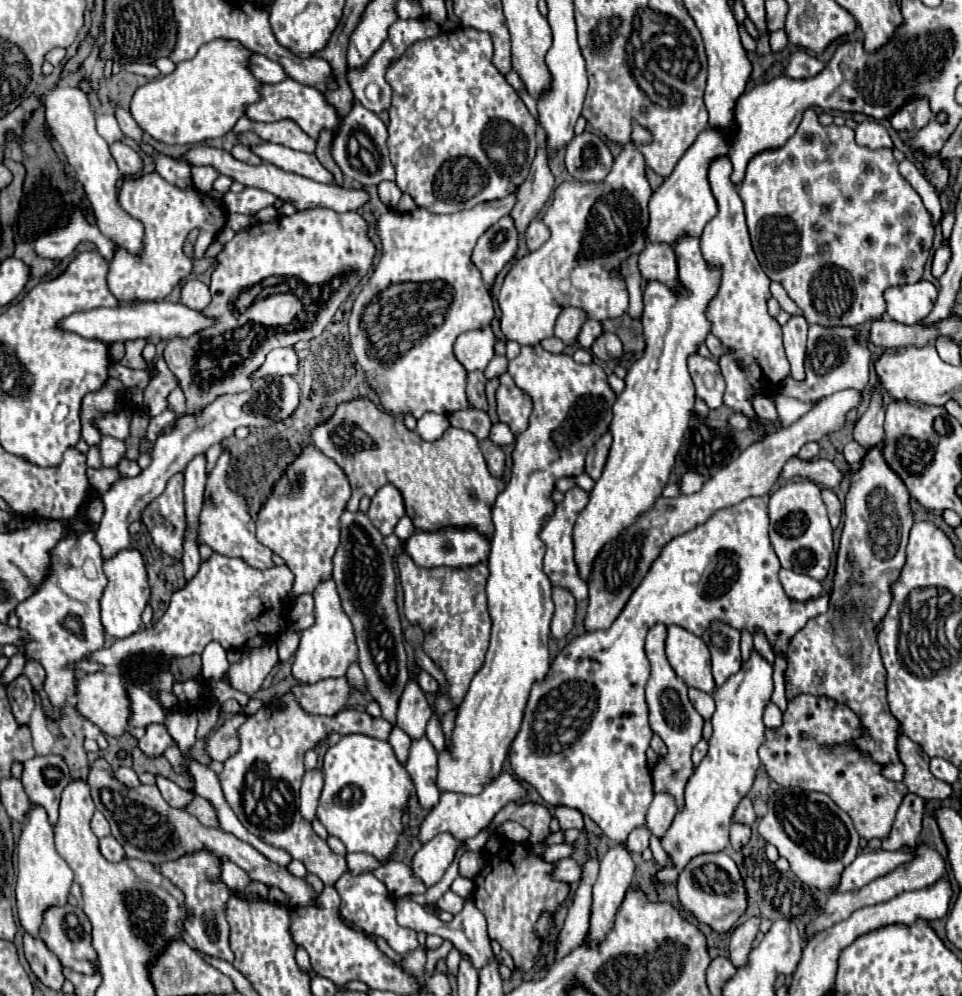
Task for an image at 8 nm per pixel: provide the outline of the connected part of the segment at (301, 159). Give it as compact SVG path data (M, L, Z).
M260 142L260 144L252 144L250 150L260 156L264 162L274 164L286 172L292 174L300 174L306 176L314 182L324 182L324 184L332 184L332 174L328 174L328 170L324 170L324 166L320 166L318 158L314 154L306 154L306 152L298 152L280 144L272 144L272 142Z

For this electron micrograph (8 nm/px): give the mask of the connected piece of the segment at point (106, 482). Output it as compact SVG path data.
M88 468L88 480L96 492L108 492L118 478L120 474L116 468L98 468L98 470Z

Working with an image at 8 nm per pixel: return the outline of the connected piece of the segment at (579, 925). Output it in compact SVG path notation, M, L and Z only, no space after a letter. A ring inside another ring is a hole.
M588 852L586 862L582 864L582 878L578 888L572 894L572 902L568 908L566 922L560 930L560 954L556 954L556 960L560 960L580 938L586 938L590 928L590 906L592 906L592 886L598 876L598 854Z

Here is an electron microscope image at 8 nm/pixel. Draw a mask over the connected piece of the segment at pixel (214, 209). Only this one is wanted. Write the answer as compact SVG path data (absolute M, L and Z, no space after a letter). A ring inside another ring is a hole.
M158 172L140 176L138 180L124 180L120 188L120 204L128 214L144 222L144 254L132 258L126 250L116 250L110 270L108 270L108 288L120 302L144 302L144 300L164 300L172 288L192 274L194 260L204 258L206 250L214 244L216 236L226 226L226 206L222 200L214 200L208 194L196 188L178 188L166 182ZM192 230L198 230L198 236L192 246L192 254L184 252L184 242Z

